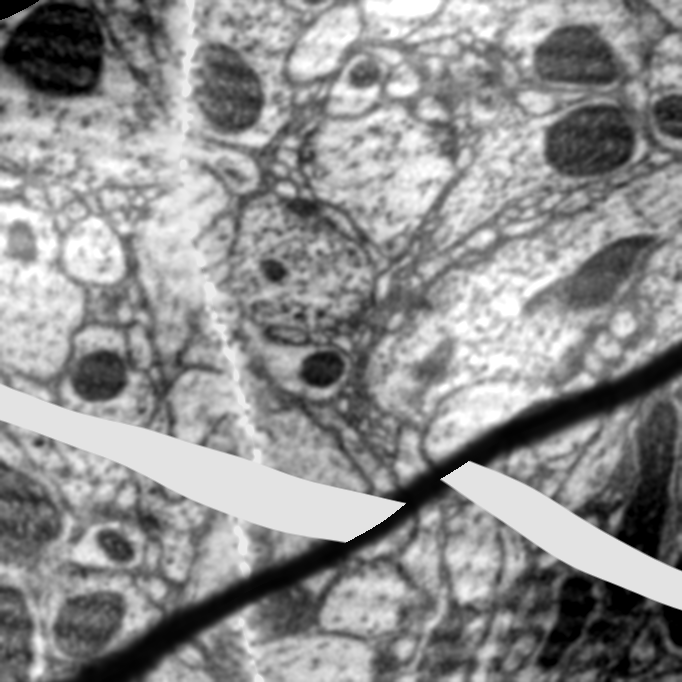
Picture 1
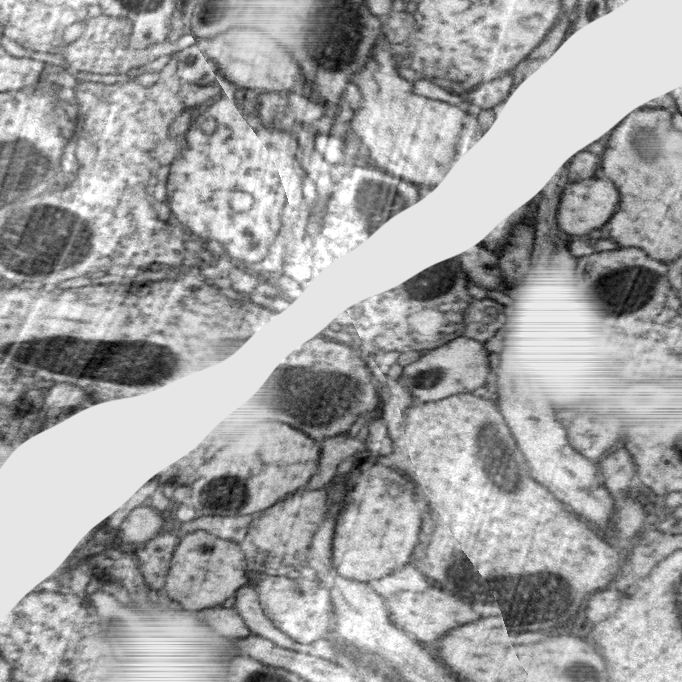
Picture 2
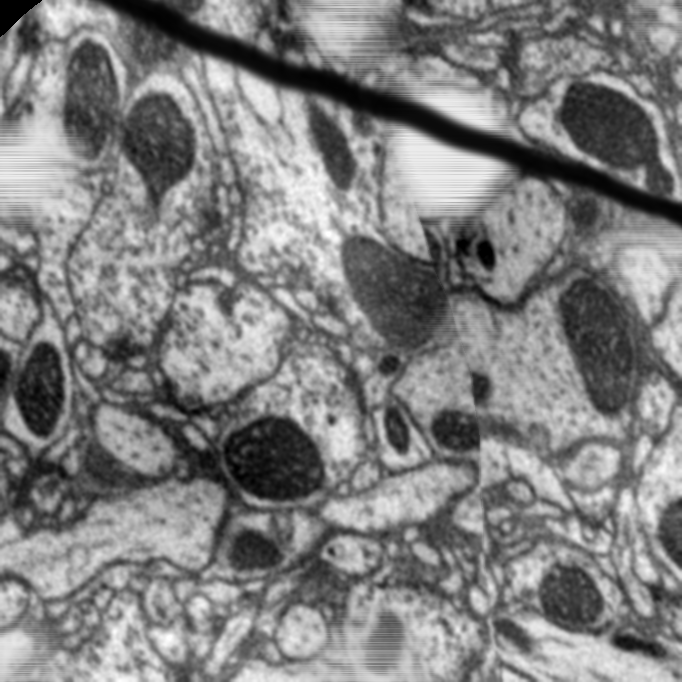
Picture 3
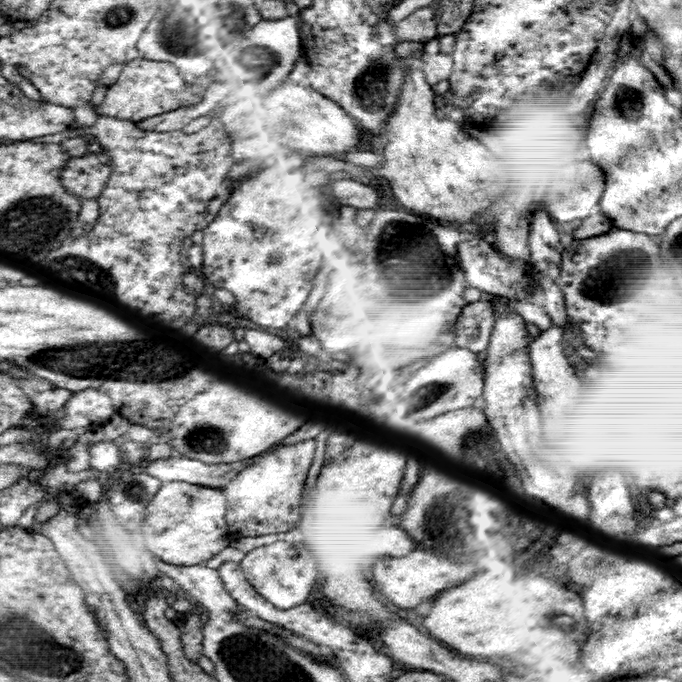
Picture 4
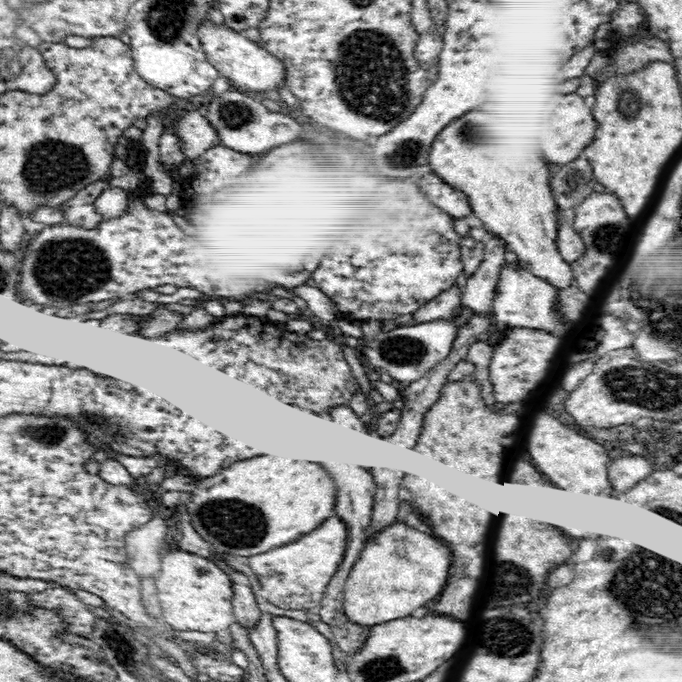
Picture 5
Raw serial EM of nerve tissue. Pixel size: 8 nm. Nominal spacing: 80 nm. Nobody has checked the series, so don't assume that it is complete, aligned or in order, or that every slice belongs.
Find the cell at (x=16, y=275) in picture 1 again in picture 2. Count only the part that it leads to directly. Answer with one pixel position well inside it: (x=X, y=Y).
(x=666, y=201)

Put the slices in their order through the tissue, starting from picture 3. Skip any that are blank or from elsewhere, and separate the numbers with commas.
3, 4, 2, 1, 5

